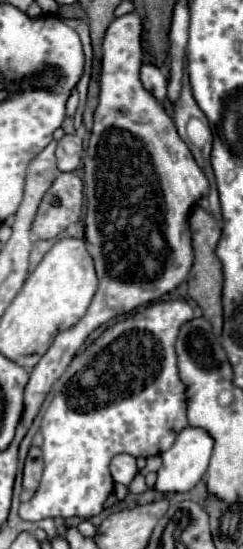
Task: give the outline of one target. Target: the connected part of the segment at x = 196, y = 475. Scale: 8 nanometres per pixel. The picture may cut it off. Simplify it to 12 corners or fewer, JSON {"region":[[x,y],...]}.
{"region":[[179,432],[161,454],[155,490],[189,492],[205,474],[213,440]]}

